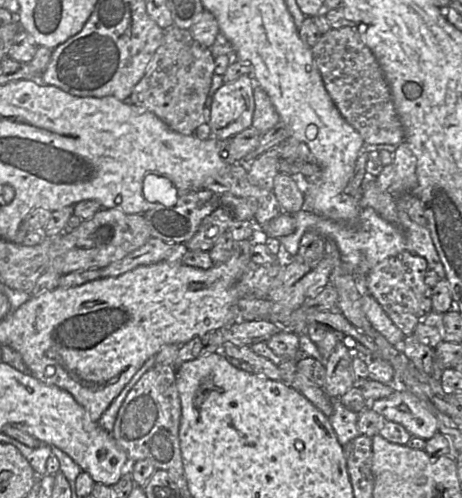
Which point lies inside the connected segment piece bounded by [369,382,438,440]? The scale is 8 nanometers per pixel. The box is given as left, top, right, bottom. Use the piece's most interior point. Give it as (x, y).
(402, 406)

